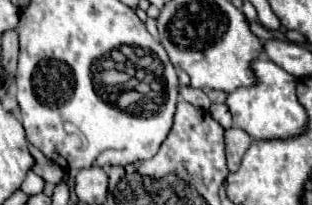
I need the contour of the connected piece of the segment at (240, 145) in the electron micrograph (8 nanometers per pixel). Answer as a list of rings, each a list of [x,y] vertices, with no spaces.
[[[238,127],[224,129],[224,143],[226,143],[226,161],[228,161],[228,171],[236,171],[240,167],[242,155],[250,147],[252,139],[246,131]]]

